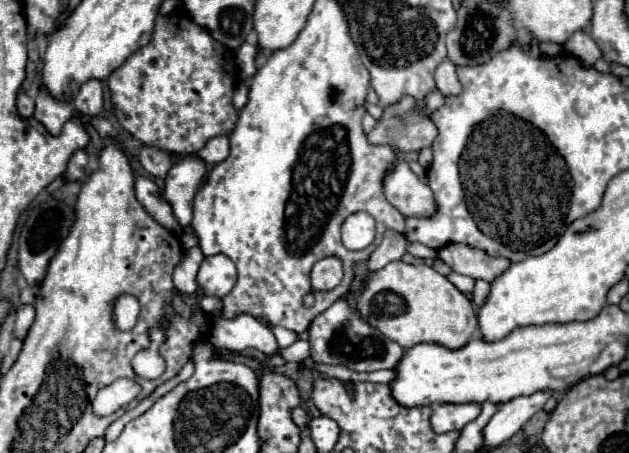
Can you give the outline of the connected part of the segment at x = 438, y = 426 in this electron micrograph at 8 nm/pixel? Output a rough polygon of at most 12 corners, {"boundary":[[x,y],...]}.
{"boundary":[[433,406],[437,434],[461,430],[479,406]]}

